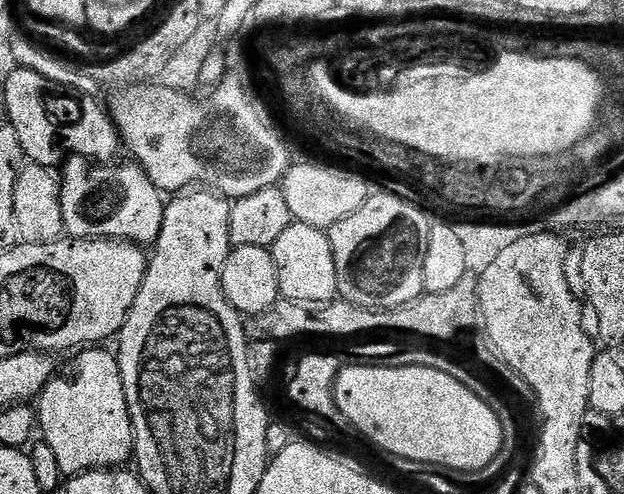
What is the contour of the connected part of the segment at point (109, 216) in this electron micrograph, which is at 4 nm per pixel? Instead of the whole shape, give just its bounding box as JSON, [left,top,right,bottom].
[59,160,165,248]

